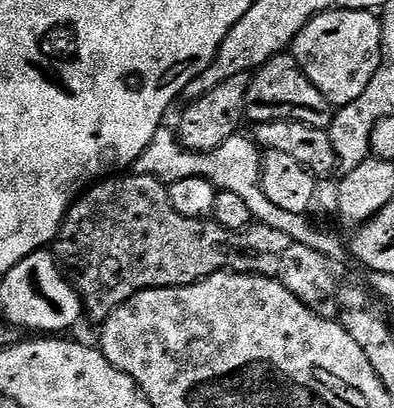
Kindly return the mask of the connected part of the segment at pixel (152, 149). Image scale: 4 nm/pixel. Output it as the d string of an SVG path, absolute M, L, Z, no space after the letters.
M169 126L159 127L156 137L148 141L148 149L140 153L140 157L132 164L133 174L151 175L162 180L169 185L176 181L184 181L184 177L204 177L212 181L219 191L231 191L241 197L248 209L252 209L255 220L261 226L280 229L280 233L288 233L292 241L300 241L300 245L308 245L308 249L316 249L316 253L323 253L330 261L334 261L343 267L349 266L352 256L347 244L337 239L330 231L325 231L322 227L317 227L310 220L309 214L284 213L284 209L276 209L268 197L264 197L262 188L262 156L260 150L253 138L244 137L245 134L239 133L233 135L224 145L220 145L214 151L187 151L181 143L178 142L178 136Z

